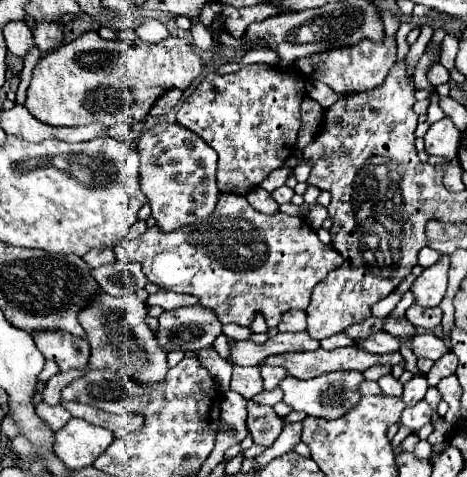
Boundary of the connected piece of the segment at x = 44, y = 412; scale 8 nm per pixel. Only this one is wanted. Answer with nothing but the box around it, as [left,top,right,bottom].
[36,402,72,432]

